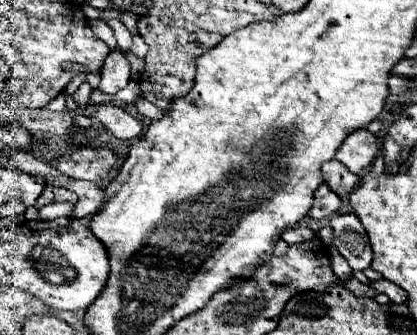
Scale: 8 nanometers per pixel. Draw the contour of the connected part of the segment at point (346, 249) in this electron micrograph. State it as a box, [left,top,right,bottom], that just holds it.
[331,214,371,270]

